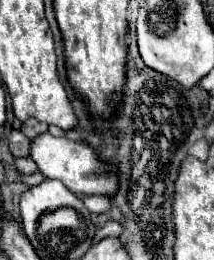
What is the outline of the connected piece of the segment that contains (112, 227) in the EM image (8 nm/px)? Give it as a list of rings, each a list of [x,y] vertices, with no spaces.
[[[109,219],[97,233],[95,233],[95,243],[99,243],[101,239],[105,239],[105,237],[111,237],[111,235],[115,235],[115,237],[119,237],[121,235],[121,223],[119,221],[113,221],[113,219]]]

